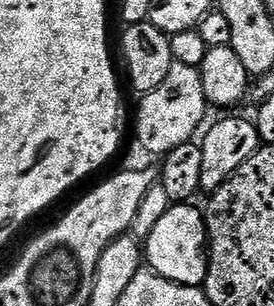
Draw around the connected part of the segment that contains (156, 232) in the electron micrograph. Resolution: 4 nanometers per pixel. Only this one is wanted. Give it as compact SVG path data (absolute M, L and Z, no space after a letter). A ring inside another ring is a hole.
M190 203L173 204L144 240L144 259L149 270L168 281L185 287L202 287L208 262L205 214Z

